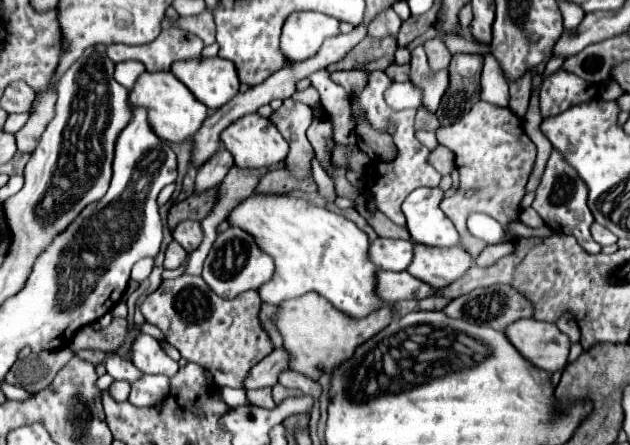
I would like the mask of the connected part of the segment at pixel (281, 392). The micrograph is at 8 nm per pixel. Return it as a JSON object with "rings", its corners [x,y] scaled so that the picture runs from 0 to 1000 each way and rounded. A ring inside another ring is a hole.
{"rings":[[[438,861],[438,870],[432,870],[432,888],[435,888],[438,906],[448,906],[454,892],[479,892],[479,879],[476,874],[457,874],[457,870]]]}

